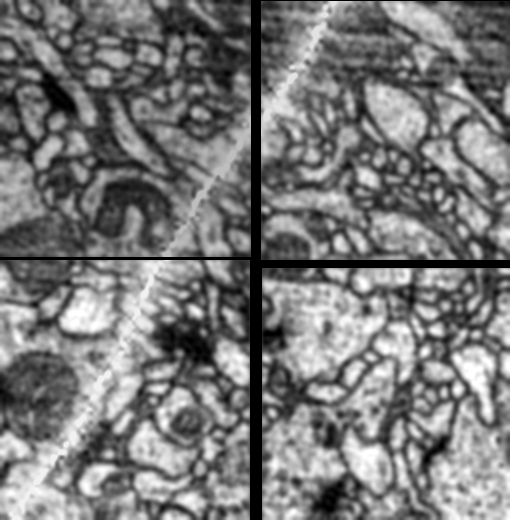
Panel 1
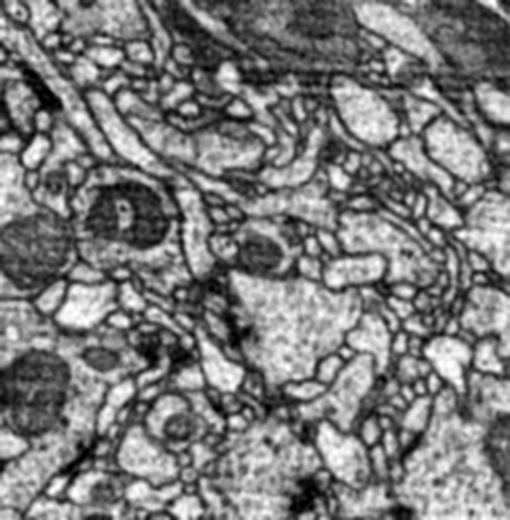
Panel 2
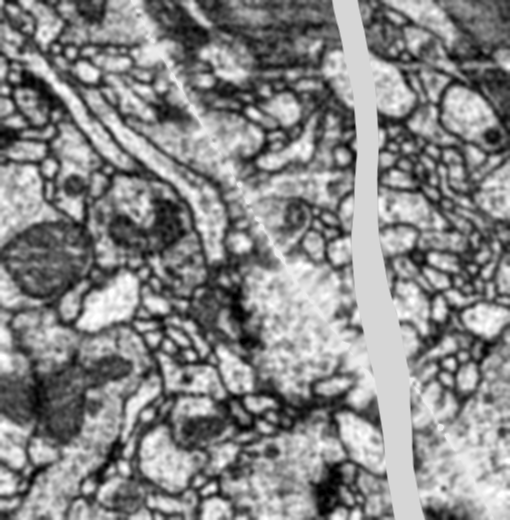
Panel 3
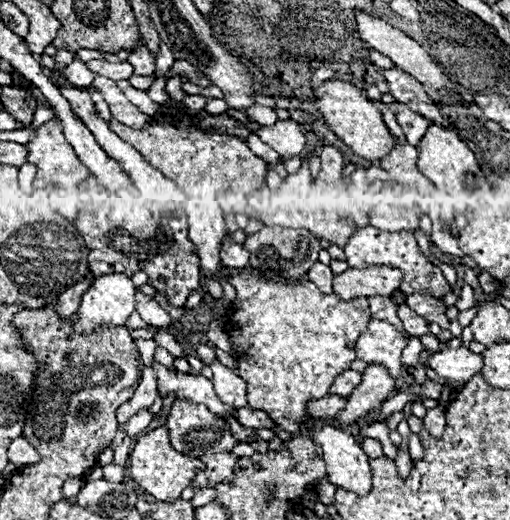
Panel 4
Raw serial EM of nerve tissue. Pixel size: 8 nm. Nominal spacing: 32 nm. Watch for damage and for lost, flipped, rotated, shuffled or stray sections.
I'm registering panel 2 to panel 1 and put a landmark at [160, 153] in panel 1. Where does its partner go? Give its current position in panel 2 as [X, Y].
[150, 150]

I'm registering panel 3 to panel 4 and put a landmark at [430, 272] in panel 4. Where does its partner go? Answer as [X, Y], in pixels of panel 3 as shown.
[446, 229]

